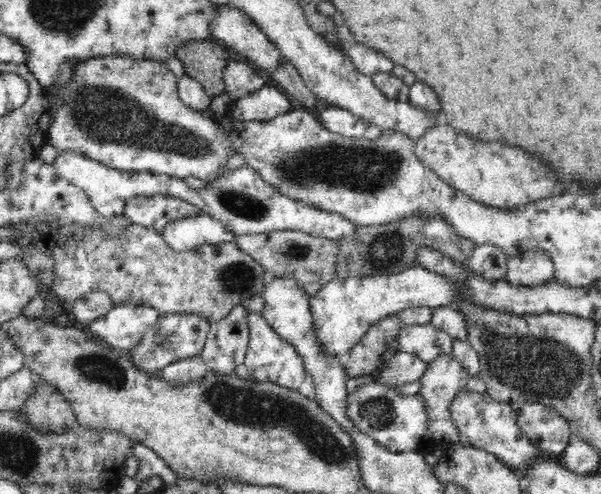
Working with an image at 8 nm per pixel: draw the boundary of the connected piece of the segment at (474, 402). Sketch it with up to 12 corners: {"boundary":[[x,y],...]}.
{"boundary":[[462,388],[449,407],[461,442],[520,476],[546,461],[510,403]]}

